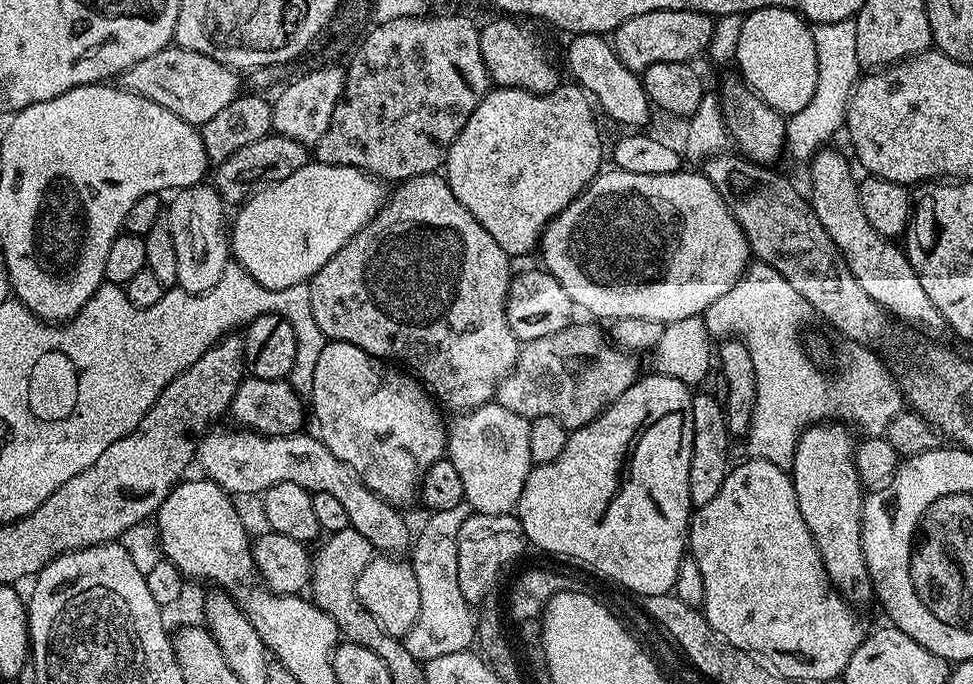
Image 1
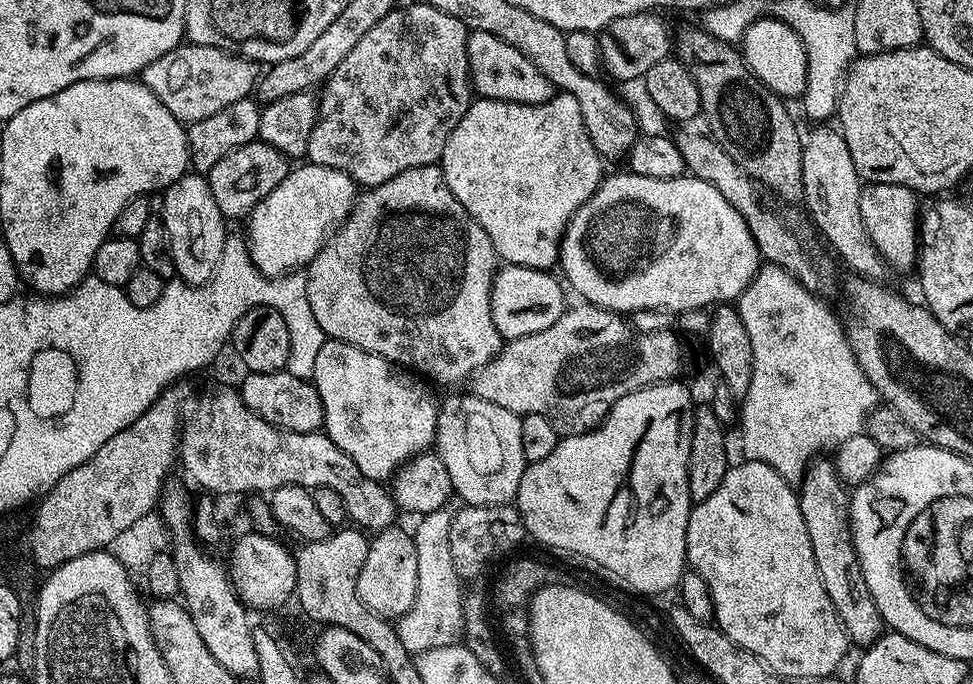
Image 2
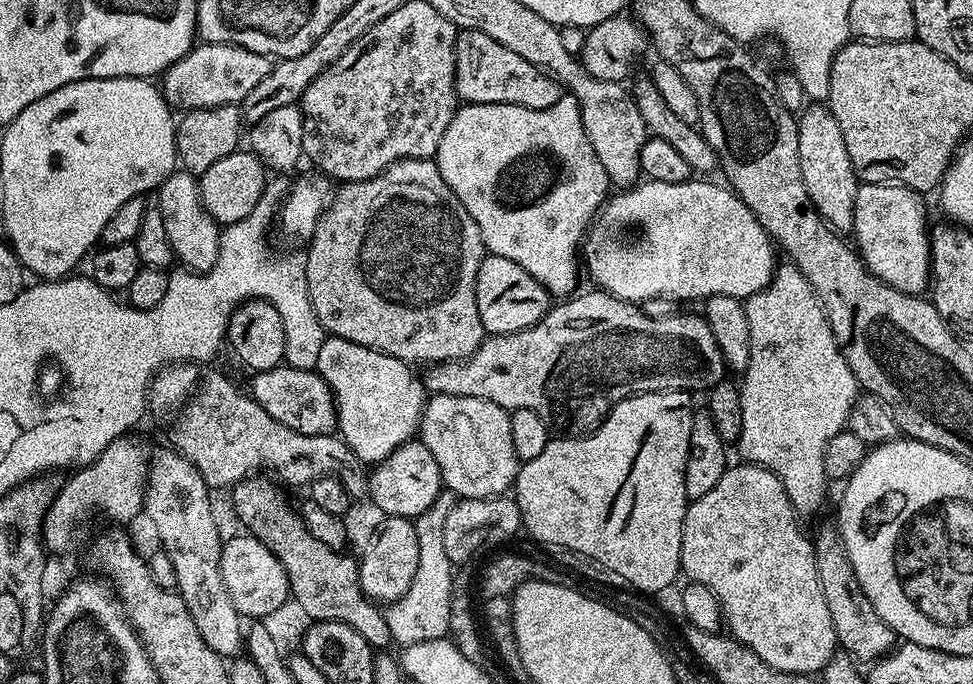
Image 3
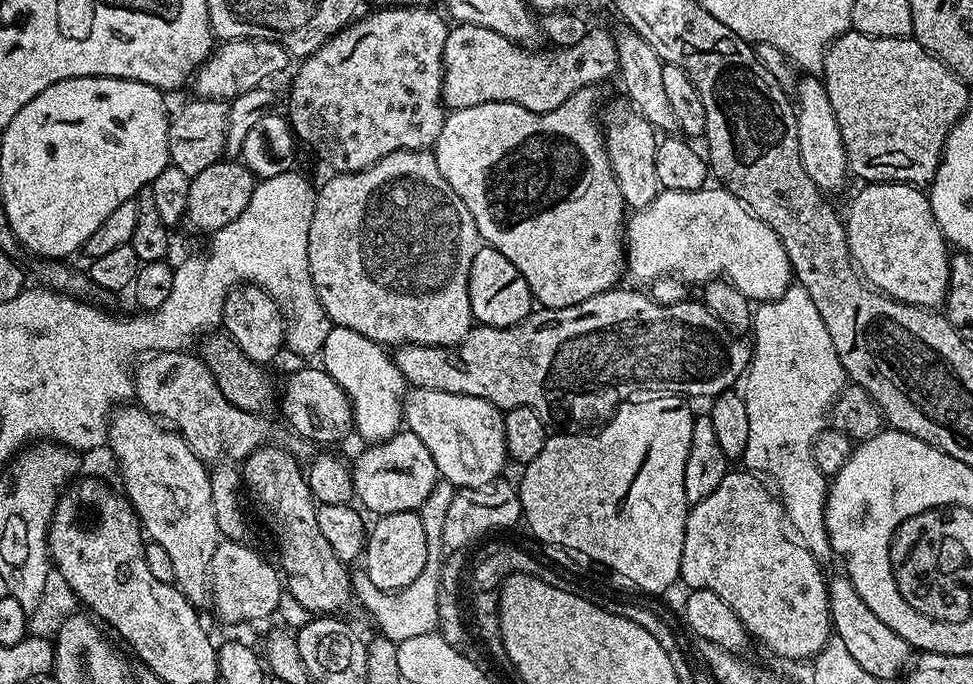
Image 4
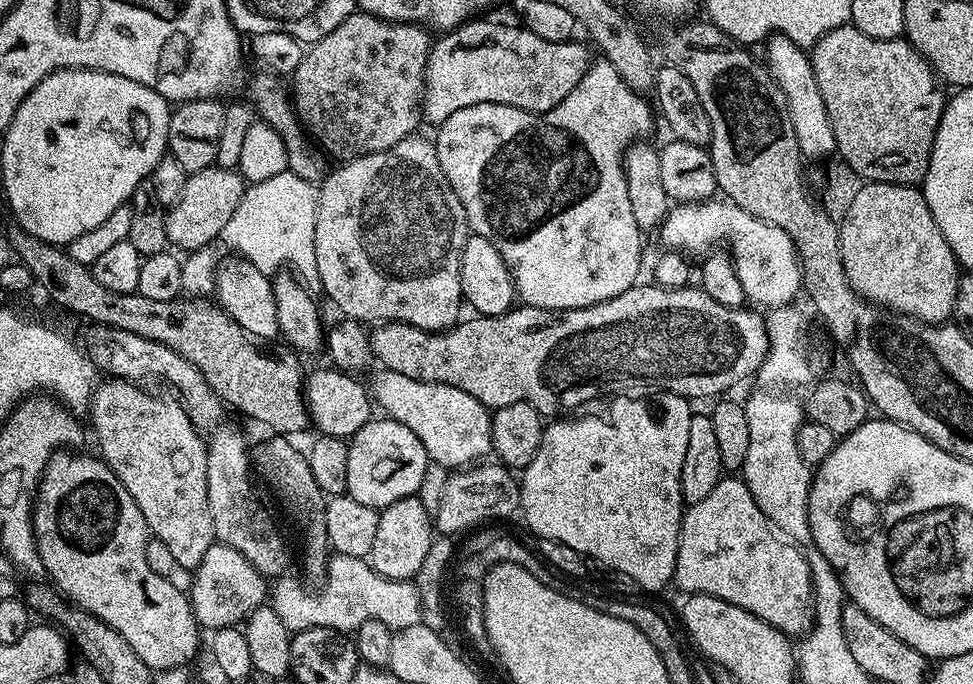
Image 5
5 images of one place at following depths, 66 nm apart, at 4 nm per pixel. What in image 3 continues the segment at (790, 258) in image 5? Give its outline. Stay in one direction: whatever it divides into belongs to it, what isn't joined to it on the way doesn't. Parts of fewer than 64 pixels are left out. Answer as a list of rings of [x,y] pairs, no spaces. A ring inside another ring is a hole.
[[[690,178],[686,182],[645,179],[605,200],[600,211],[592,217],[582,241],[582,264],[588,267],[588,276],[596,283],[593,285],[601,292],[633,302],[659,296],[677,302],[703,302],[718,294],[747,298],[765,288],[778,264],[773,241],[731,188],[723,183],[711,184],[708,180],[711,179]]]

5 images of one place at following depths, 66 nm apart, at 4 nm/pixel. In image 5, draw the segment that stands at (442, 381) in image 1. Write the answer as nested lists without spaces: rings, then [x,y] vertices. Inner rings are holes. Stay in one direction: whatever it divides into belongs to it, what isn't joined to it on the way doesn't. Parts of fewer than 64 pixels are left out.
[[[413,134],[406,137],[402,142],[398,142],[394,146],[390,146],[390,150],[378,150],[374,154],[366,154],[359,156],[353,160],[341,163],[339,166],[333,167],[328,175],[324,177],[322,183],[319,185],[320,197],[318,198],[318,214],[314,222],[314,258],[316,259],[316,269],[318,270],[318,278],[320,279],[320,288],[322,292],[332,299],[332,304],[341,313],[341,317],[349,320],[355,320],[365,326],[379,326],[382,324],[409,324],[423,332],[446,332],[449,328],[456,327],[460,316],[460,304],[462,308],[462,301],[464,295],[462,294],[462,286],[460,285],[460,267],[462,266],[462,250],[466,246],[470,229],[468,227],[468,219],[466,218],[466,210],[462,206],[462,202],[458,198],[458,194],[454,194],[454,190],[449,186],[446,174],[442,170],[442,166],[438,162],[438,154],[436,153],[436,145],[431,139],[423,140],[420,134]]]

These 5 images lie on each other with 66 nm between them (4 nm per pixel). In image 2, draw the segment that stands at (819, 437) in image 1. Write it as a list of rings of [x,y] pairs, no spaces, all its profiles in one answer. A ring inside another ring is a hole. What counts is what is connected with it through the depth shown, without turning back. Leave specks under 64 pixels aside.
[[[813,459],[798,485],[802,522],[806,522],[806,534],[810,534],[810,550],[814,550],[814,562],[818,562],[818,578],[822,578],[822,586],[826,586],[826,594],[849,641],[853,645],[867,646],[881,636],[886,625],[874,606],[870,586],[866,586],[866,578],[862,575],[862,566],[854,550],[849,489],[838,474],[835,463],[831,459],[824,459]]]

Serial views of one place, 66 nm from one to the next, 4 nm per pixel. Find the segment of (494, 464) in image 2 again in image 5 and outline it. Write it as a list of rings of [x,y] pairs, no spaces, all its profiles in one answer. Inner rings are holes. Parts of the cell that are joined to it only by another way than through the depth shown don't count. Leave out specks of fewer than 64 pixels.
[[[383,366],[372,376],[370,395],[375,407],[389,420],[410,426],[426,446],[429,461],[449,470],[463,470],[492,452],[492,412],[478,398],[454,386],[406,378]]]

